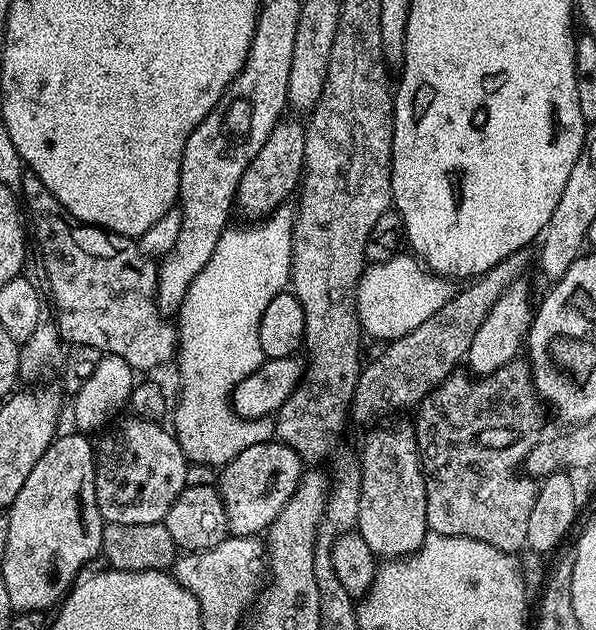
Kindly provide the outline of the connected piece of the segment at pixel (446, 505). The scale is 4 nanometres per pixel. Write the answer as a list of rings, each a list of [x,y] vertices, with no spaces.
[[[524,359],[512,360],[507,366],[495,370],[489,376],[474,378],[472,375],[454,374],[445,379],[439,388],[434,388],[416,409],[417,420],[417,451],[421,453],[421,472],[425,475],[425,489],[427,490],[427,522],[429,532],[438,532],[444,536],[462,536],[479,542],[487,542],[487,546],[493,546],[495,550],[504,552],[520,553],[520,548],[527,545],[527,525],[531,518],[531,510],[535,510],[535,498],[537,497],[538,481],[528,474],[517,476],[517,468],[524,465],[529,451],[542,439],[541,433],[541,408],[543,401],[537,394],[537,388],[533,385],[533,373],[530,365]]]

